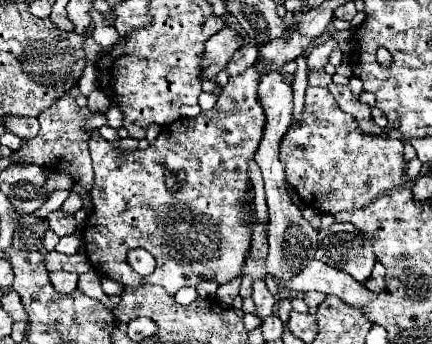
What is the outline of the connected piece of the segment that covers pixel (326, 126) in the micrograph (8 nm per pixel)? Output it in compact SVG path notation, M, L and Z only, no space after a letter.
M315 86L307 88L299 126L289 126L281 138L279 160L285 166L287 182L301 202L321 214L337 214L341 210L365 206L377 196L401 188L407 178L403 142L365 136L355 118L339 110L331 92Z

